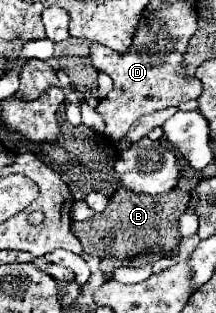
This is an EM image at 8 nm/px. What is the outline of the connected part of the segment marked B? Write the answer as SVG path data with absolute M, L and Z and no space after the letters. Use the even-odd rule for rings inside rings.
M175 187L175 189L171 189L171 191L163 193L163 195L145 195L145 193L131 193L127 189L117 189L103 213L93 215L89 221L81 221L81 223L73 221L71 223L71 231L81 241L83 251L89 253L89 255L97 255L97 257L105 257L105 253L111 253L113 257L127 259L127 257L139 255L139 253L143 253L147 249L153 249L153 247L159 247L163 253L169 253L179 243L179 217L185 213L187 203L189 203L189 193L179 189L179 187ZM105 237L111 239L111 249L105 251L105 253L99 253L97 251L97 243L101 239L105 239Z

